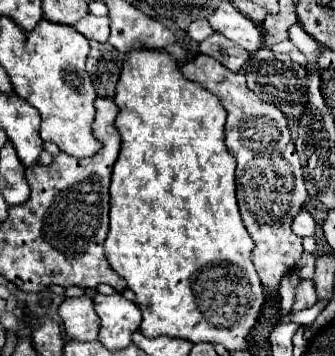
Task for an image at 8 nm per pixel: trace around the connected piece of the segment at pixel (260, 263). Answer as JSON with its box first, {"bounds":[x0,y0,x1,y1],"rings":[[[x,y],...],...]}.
{"bounds":[180,55,308,297],"rings":[[[196,55],[188,63],[184,63],[180,71],[188,81],[194,81],[210,93],[216,93],[228,113],[224,133],[226,147],[238,163],[238,205],[244,227],[254,239],[254,267],[260,275],[264,291],[274,297],[280,289],[280,281],[284,279],[284,275],[296,269],[296,261],[304,253],[302,239],[292,233],[292,219],[294,215],[298,215],[298,211],[304,209],[308,193],[304,187],[302,163],[290,135],[288,119],[274,105],[262,101],[254,91],[248,89],[244,73],[228,71],[224,65],[208,55]]]}

